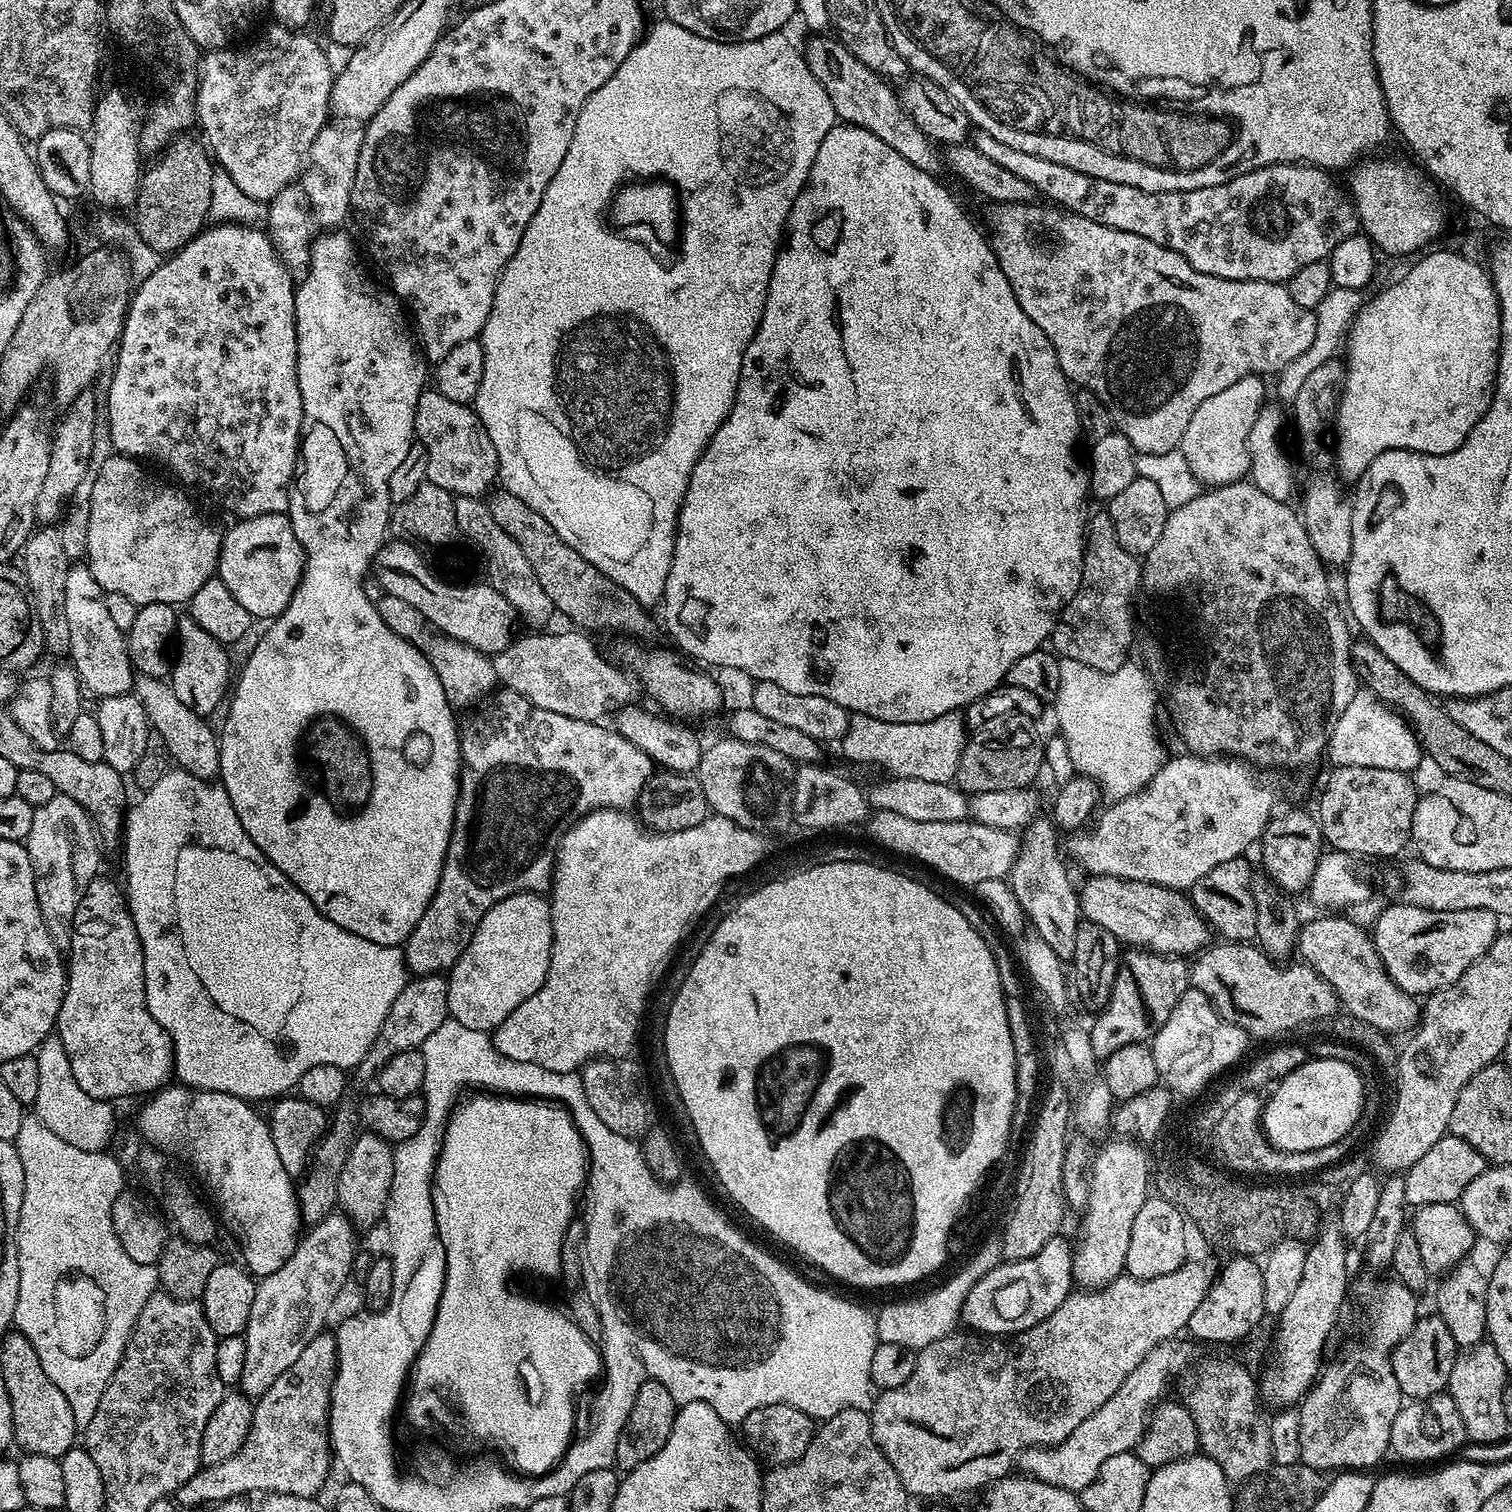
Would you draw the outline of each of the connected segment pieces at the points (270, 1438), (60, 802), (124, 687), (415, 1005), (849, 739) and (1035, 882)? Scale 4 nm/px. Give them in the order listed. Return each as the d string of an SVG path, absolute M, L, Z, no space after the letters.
M320 1331L316 1337L302 1350L302 1354L298 1355L298 1360L285 1373L279 1374L274 1379L274 1384L270 1386L264 1394L255 1401L252 1410L252 1425L250 1426L250 1434L246 1434L246 1442L242 1442L242 1450L238 1450L238 1454L234 1454L234 1458L226 1458L226 1462L215 1464L209 1468L201 1467L199 1472L195 1472L174 1494L174 1500L181 1509L184 1508L200 1508L219 1504L222 1500L234 1500L237 1498L248 1498L253 1494L271 1494L273 1492L281 1492L287 1496L301 1496L302 1498L316 1498L321 1494L324 1483L328 1480L328 1471L334 1468L334 1453L332 1450L332 1441L328 1438L328 1407L332 1404L332 1382L336 1379L336 1338L331 1331Z
M57 793L45 805L34 809L30 832L24 841L34 866L35 898L46 930L56 948L69 949L72 945L74 913L82 900L86 886L99 873L102 848L95 825L78 802L68 795Z
M85 563L69 567L66 576L65 613L69 623L70 646L67 653L76 669L83 691L95 698L126 695L134 688L134 669L128 657L126 634L118 630L107 611L107 593L98 585Z
M443 975L438 976L417 976L409 979L405 988L395 998L394 1004L390 1007L386 1020L378 1030L370 1050L366 1051L366 1056L362 1058L359 1065L354 1069L362 1079L371 1081L394 1054L402 1054L402 1050L411 1048L419 1049L442 1026L448 1015L448 982Z
M961 711L947 712L924 723L883 722L869 715L853 713L840 747L846 759L886 768L895 777L951 783L956 777L967 739L967 721Z
M1041 814L1035 820L1029 822L1022 832L1020 853L1014 862L1010 873L1012 893L1018 898L1020 909L1024 911L1027 921L1034 927L1035 935L1045 940L1046 944L1054 950L1054 954L1060 956L1064 962L1071 961L1074 954L1074 938L1078 935L1078 926L1082 919L1080 911L1080 897L1077 889L1072 889L1072 880L1068 877L1068 868L1064 865L1065 853L1062 851L1062 840L1058 835L1058 829L1047 815Z

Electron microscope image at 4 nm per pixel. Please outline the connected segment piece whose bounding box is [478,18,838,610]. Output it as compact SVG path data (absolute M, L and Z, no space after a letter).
M660 18L660 21L651 28L652 25L636 41L630 54L626 54L622 66L618 66L618 70L614 70L612 77L602 86L598 86L598 90L594 90L594 94L590 94L590 98L586 98L576 119L574 134L570 138L570 146L566 150L566 158L562 158L562 166L558 166L554 178L550 178L550 182L542 194L542 202L534 214L534 218L530 218L530 222L522 234L522 242L518 242L517 252L510 258L508 265L500 271L500 280L496 283L492 309L486 318L484 329L480 331L478 337L484 351L482 382L478 386L480 394L478 411L482 426L486 426L486 434L490 434L490 442L494 442L494 450L500 463L498 480L503 491L522 498L522 502L526 502L526 506L530 506L530 510L538 510L538 506L540 506L542 510L538 510L538 514L542 514L542 518L546 518L546 522L550 522L550 526L554 526L554 530L558 530L562 542L566 542L571 548L578 550L578 554L582 554L582 558L586 558L586 562L593 564L606 578L618 582L618 586L622 586L622 590L626 590L642 607L649 610L655 609L655 604L657 607L664 599L666 578L670 574L670 562L676 541L676 519L680 516L680 503L684 501L694 466L703 454L704 448L714 438L718 426L722 426L722 422L728 417L736 402L742 358L746 354L746 346L750 346L750 342L758 330L760 319L764 317L770 274L774 270L776 254L782 247L782 237L786 232L788 215L798 194L804 188L804 183L808 181L810 166L814 166L814 158L818 154L818 146L822 146L822 138L826 138L826 134L830 134L830 130L838 123L836 111L830 102L830 94L826 94L826 90L822 90L822 82L818 82L818 78L814 78L810 66L804 60L803 51L799 47L795 48L784 37L784 34L774 32L766 37L760 37L756 41L724 43L699 37L697 33L690 29L684 29L667 18Z

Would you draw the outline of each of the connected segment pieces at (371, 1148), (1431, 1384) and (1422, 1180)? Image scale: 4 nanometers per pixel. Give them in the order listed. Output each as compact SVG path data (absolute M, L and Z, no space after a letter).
M367 1130L353 1139L346 1162L338 1174L336 1203L357 1229L372 1228L384 1219L386 1202L390 1198L390 1182L394 1178L393 1145Z
M1437 1314L1421 1315L1410 1334L1406 1334L1406 1338L1402 1338L1402 1342L1398 1342L1392 1352L1392 1369L1394 1378L1398 1378L1401 1397L1414 1401L1441 1395L1447 1389L1450 1370L1457 1355L1457 1344L1442 1318Z
M1445 1134L1441 1140L1434 1142L1434 1146L1430 1146L1430 1150L1426 1150L1426 1154L1422 1154L1422 1158L1418 1158L1418 1162L1414 1162L1414 1166L1403 1173L1404 1200L1412 1204L1413 1209L1431 1204L1456 1204L1462 1190L1466 1190L1466 1186L1470 1186L1470 1182L1474 1182L1474 1178L1478 1178L1485 1167L1484 1156L1478 1154L1470 1142Z

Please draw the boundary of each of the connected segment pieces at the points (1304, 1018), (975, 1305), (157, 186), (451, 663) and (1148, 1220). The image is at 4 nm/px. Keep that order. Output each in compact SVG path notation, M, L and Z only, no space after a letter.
M1252 942L1216 943L1205 948L1191 961L1191 987L1202 990L1202 994L1206 994L1208 1003L1215 1008L1217 1014L1226 1022L1230 1022L1248 1033L1249 1037L1256 1039L1257 1036L1260 1040L1268 1040L1271 1036L1280 1036L1283 1032L1298 1027L1299 1024L1320 1020L1338 1008L1336 991L1309 964L1288 962L1281 966Z
M1067 1235L1050 1238L1034 1258L1022 1258L1000 1263L990 1270L970 1290L961 1308L963 1323L968 1323L973 1333L989 1338L1007 1338L1017 1332L1025 1332L1045 1320L1073 1291L1072 1254L1074 1251Z
M180 134L167 141L164 153L152 169L140 177L134 211L134 227L146 248L157 254L171 254L185 240L196 235L209 219L211 210L211 176L214 160L209 149L192 134Z
M388 593L381 597L376 600L376 609L382 615L383 622L399 637L411 642L431 662L431 668L438 674L446 700L454 710L466 710L477 705L495 689L498 682L496 671L491 659L483 652L434 631L422 614L408 602L402 601L402 598Z
M1149 1195L1142 1210L1138 1210L1138 1215L1134 1217L1134 1226L1130 1230L1130 1247L1126 1250L1125 1273L1133 1276L1135 1280L1149 1280L1150 1278L1162 1278L1162 1274L1174 1274L1174 1270L1181 1268L1189 1259L1187 1226L1189 1227L1184 1213L1167 1195Z

